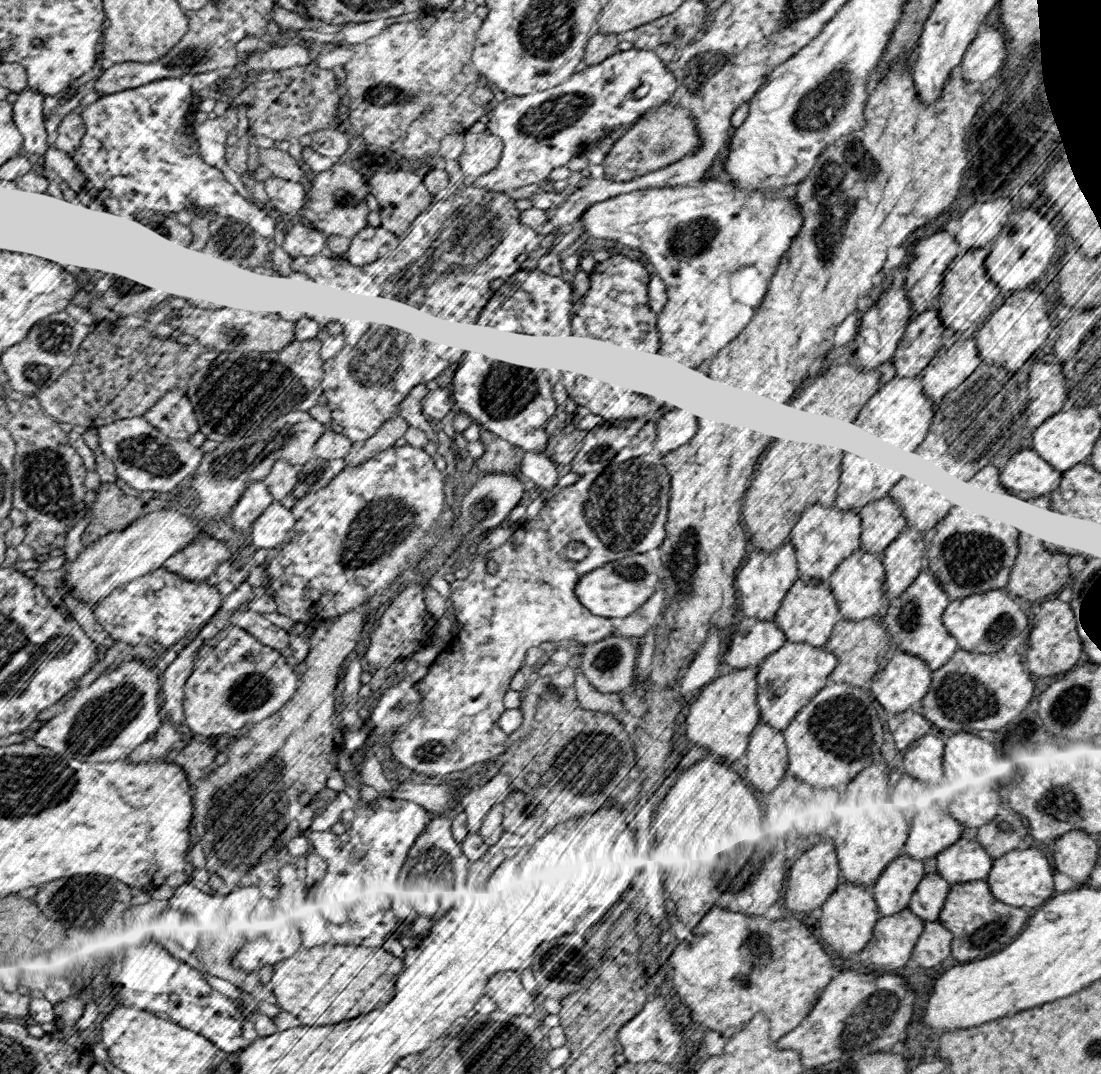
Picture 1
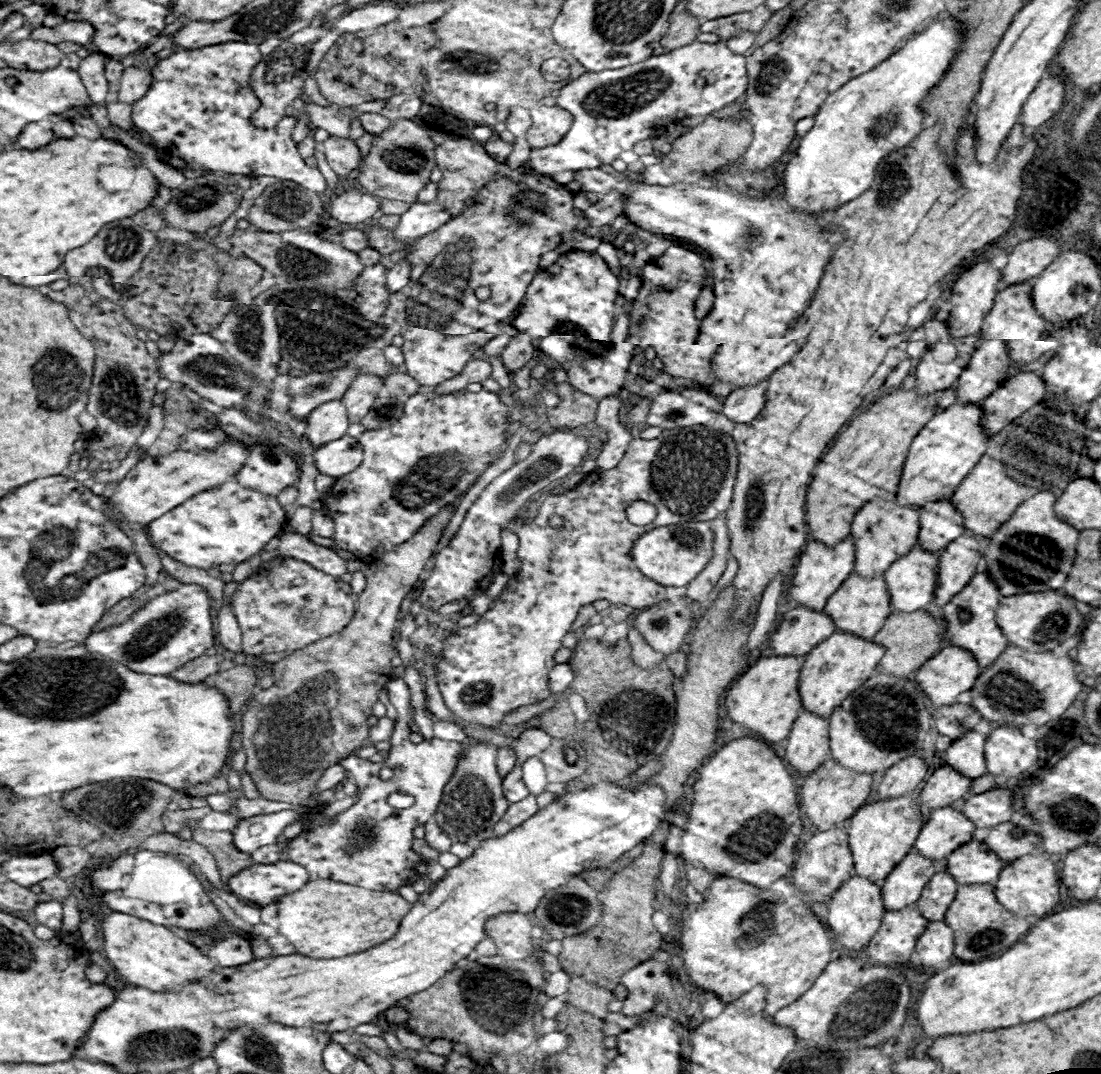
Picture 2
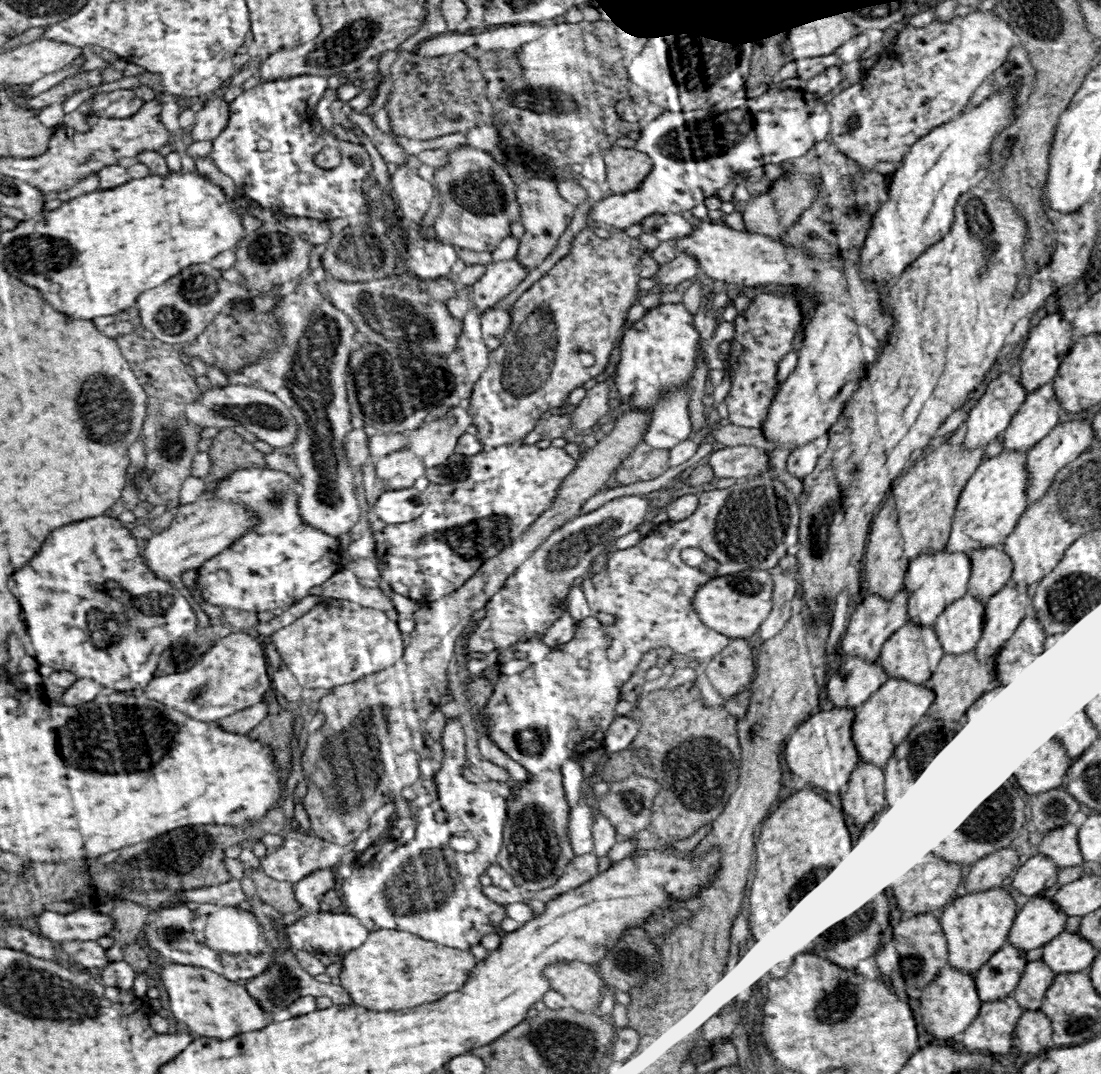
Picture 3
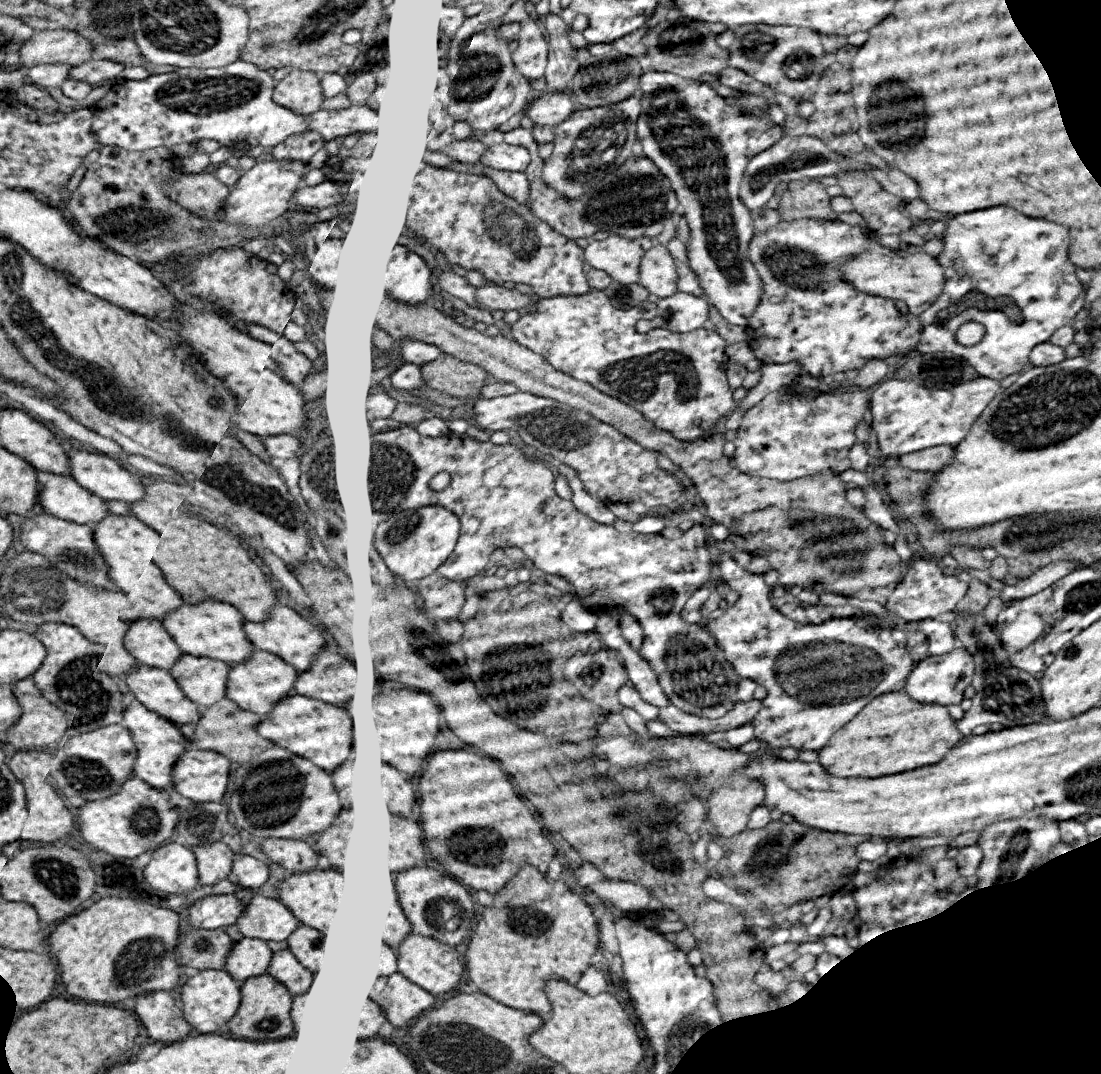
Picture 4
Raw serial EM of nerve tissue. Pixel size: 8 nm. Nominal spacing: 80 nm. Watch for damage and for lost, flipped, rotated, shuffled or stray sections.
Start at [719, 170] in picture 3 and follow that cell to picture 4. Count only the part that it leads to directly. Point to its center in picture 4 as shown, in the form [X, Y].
[233, 104]

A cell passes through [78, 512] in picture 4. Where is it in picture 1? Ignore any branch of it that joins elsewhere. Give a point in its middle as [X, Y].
[922, 336]

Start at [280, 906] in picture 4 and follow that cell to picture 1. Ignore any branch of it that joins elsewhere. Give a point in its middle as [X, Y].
[934, 831]

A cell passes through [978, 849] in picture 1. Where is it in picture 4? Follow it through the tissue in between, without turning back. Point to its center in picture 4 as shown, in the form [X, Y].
[250, 958]

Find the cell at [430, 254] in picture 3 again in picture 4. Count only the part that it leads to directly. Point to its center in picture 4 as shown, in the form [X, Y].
[549, 108]

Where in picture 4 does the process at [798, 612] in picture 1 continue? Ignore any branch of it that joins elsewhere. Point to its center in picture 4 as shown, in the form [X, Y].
[258, 683]

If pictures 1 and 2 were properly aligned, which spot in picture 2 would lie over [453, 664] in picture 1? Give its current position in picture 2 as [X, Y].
[510, 609]

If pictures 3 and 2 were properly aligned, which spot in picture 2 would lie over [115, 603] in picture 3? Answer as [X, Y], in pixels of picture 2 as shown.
[59, 561]

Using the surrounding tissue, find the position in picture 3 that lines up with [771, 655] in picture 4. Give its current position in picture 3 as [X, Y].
[456, 845]

